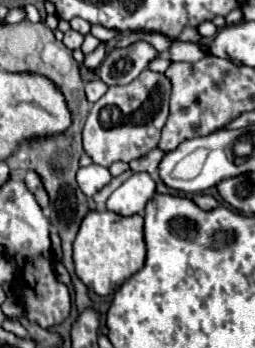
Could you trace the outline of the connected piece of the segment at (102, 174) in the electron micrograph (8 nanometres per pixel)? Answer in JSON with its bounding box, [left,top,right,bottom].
[77,164,113,196]

